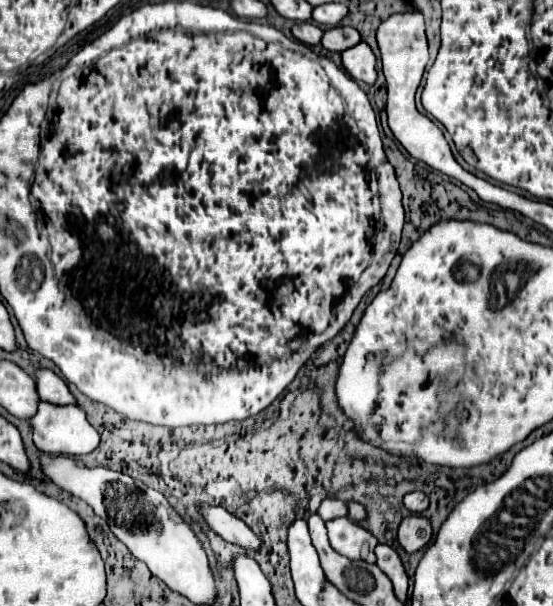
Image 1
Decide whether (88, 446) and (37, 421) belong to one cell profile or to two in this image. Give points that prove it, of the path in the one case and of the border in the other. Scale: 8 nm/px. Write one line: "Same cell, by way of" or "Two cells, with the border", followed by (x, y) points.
Same cell, by way of (39, 424)

